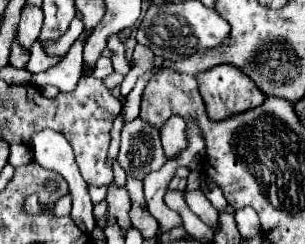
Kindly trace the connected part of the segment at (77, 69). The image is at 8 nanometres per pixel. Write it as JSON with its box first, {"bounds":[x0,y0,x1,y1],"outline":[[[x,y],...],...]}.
{"bounds":[30,38,82,92],"outline":[[[78,38],[74,42],[74,46],[68,50],[68,54],[64,56],[62,62],[54,64],[52,68],[48,68],[40,74],[33,74],[30,83],[38,88],[54,84],[62,92],[74,90],[82,76],[82,44],[80,44],[80,40],[82,38]]]}

